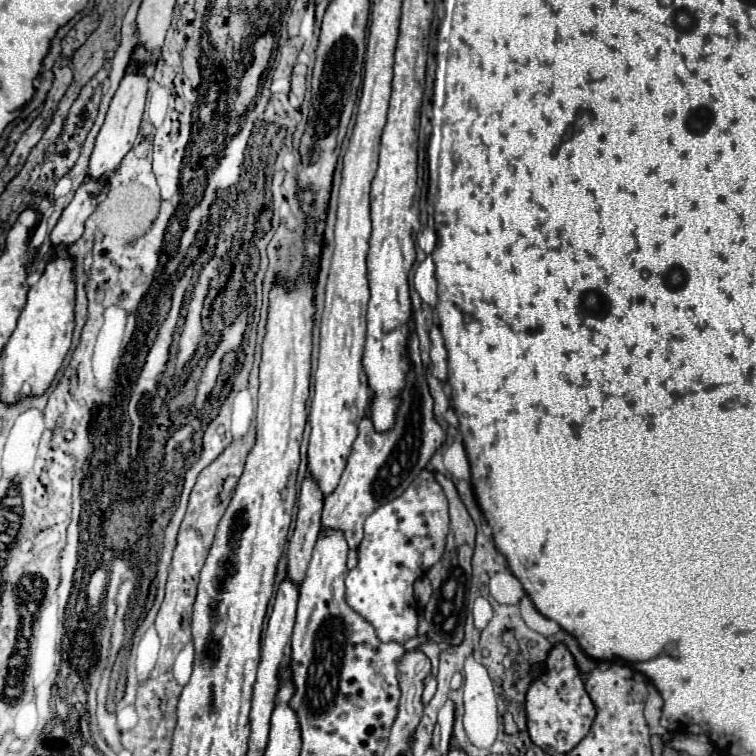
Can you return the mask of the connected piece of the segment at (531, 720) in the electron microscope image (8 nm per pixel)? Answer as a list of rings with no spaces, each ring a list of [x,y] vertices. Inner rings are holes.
[[[564,642],[554,644],[544,662],[544,674],[532,682],[526,694],[526,720],[530,740],[546,754],[566,754],[588,734],[594,716],[596,708],[584,690],[584,678],[576,658],[572,658],[572,652]]]

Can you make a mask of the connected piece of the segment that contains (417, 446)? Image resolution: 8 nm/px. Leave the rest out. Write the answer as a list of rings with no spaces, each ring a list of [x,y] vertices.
[[[410,364],[406,374],[406,386],[400,392],[400,406],[396,410],[396,422],[390,430],[378,432],[372,426],[370,406],[366,416],[358,426],[356,442],[352,444],[352,452],[348,456],[346,468],[340,476],[336,490],[326,498],[324,512],[322,512],[322,526],[324,528],[338,528],[344,532],[350,550],[356,550],[362,542],[362,526],[368,514],[378,506],[398,498],[410,482],[424,470],[436,448],[444,442],[446,434],[440,424],[434,420],[432,414],[434,398],[430,394],[426,382],[426,366],[422,364],[422,374],[418,374],[416,366]]]

